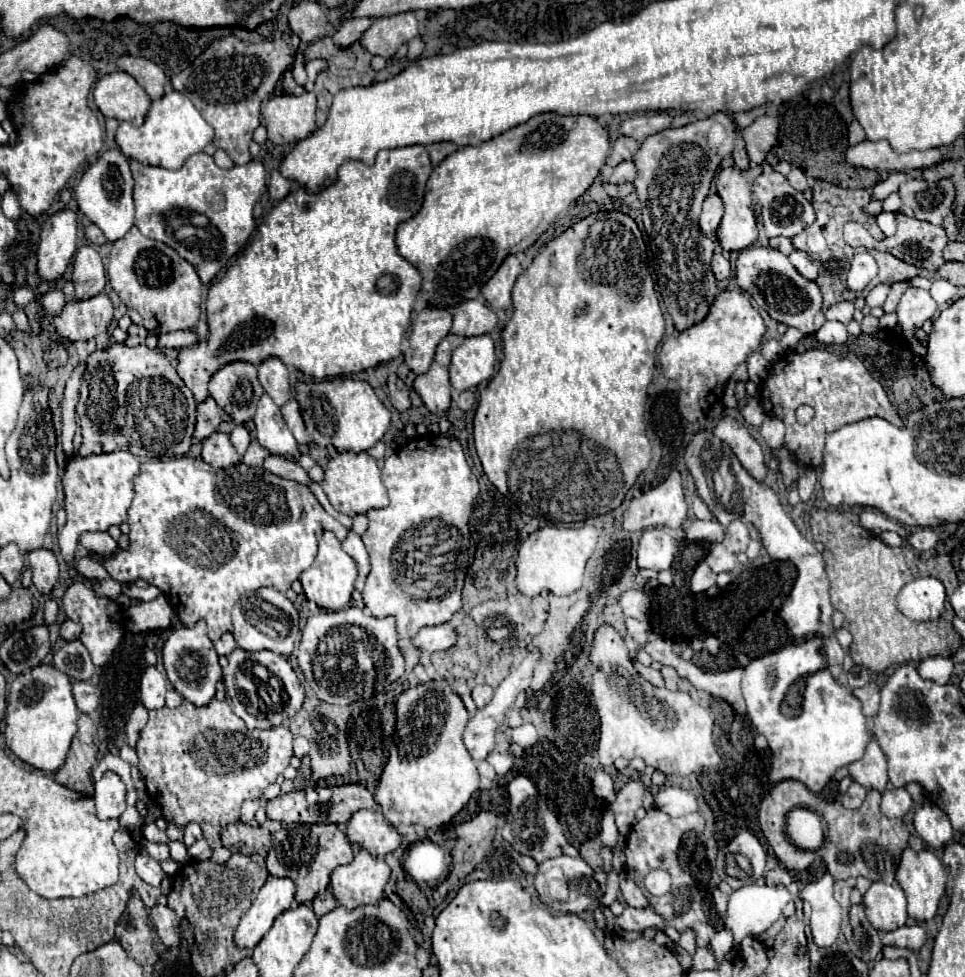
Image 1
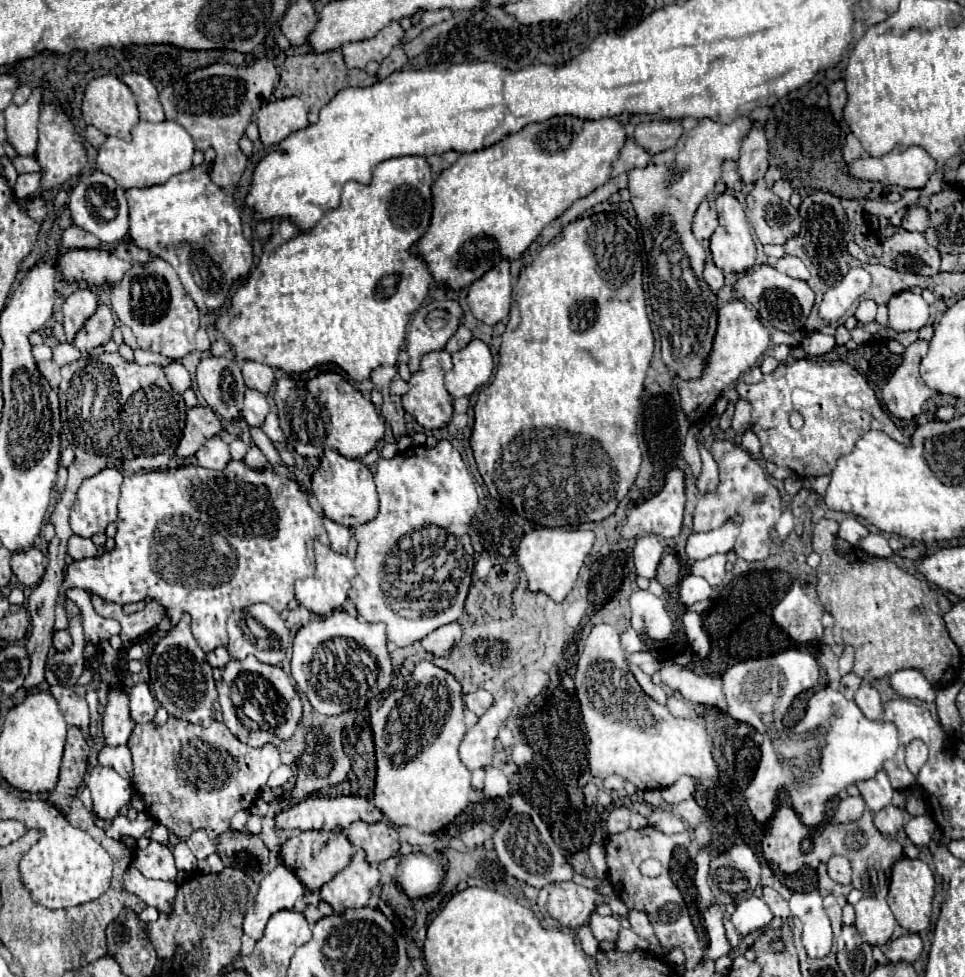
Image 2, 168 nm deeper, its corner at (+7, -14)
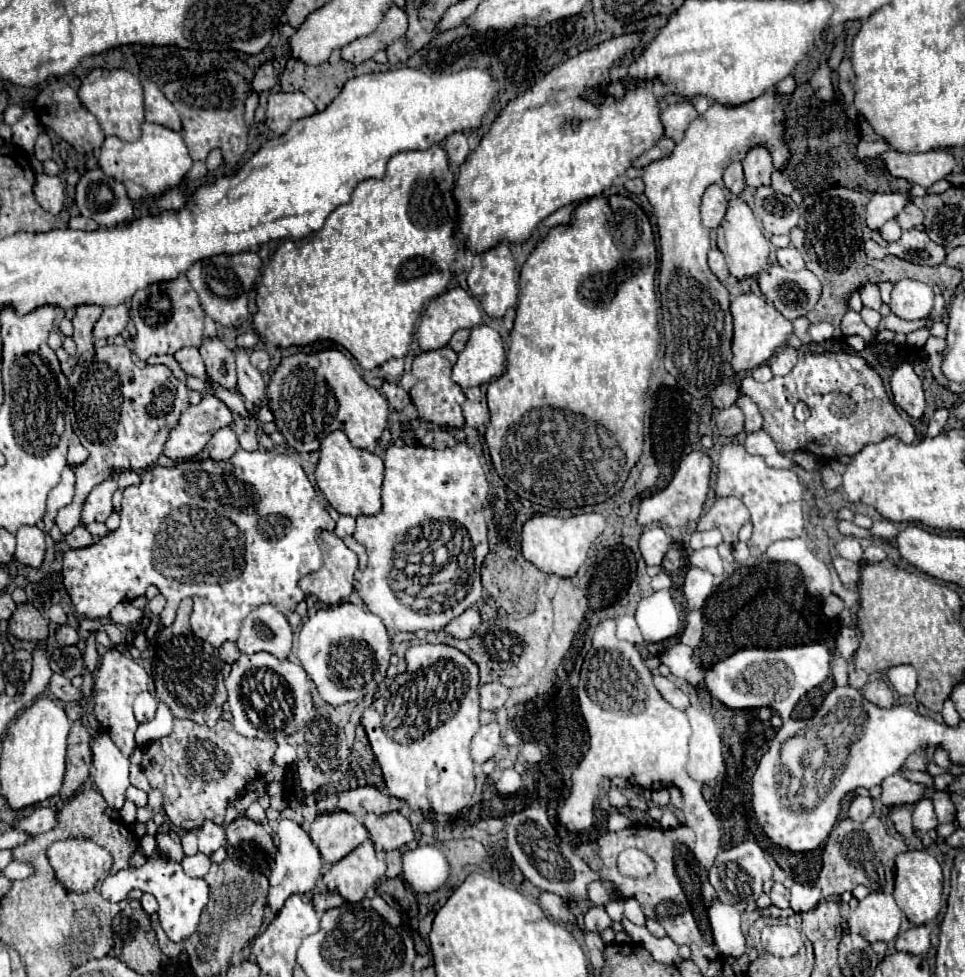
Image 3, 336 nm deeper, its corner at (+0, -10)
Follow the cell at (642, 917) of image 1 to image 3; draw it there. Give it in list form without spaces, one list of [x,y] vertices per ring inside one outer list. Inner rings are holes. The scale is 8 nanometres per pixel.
[[[591,907],[585,915],[585,931],[603,931],[611,925],[613,925],[613,921],[607,915],[605,907]]]

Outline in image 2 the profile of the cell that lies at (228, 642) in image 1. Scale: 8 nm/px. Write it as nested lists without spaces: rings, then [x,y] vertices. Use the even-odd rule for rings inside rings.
[[[217,647],[214,651],[207,654],[207,661],[212,668],[222,669],[231,659],[228,651],[224,647]]]

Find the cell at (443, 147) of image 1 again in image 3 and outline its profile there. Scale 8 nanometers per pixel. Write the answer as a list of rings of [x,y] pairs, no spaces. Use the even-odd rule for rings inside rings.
[[[455,133],[455,135],[449,135],[445,141],[443,141],[443,149],[447,151],[447,157],[449,157],[449,163],[451,167],[459,167],[467,153],[469,153],[469,147],[467,147],[467,137],[465,133]]]

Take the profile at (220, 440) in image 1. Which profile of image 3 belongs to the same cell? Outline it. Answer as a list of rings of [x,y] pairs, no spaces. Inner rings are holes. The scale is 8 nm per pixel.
[[[223,427],[219,429],[211,441],[207,443],[207,451],[209,451],[209,457],[215,459],[215,461],[227,461],[231,459],[231,455],[239,449],[239,441],[237,441],[237,435],[233,433],[231,427]]]

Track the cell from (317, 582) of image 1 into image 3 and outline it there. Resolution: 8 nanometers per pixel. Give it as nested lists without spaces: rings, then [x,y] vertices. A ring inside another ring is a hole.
[[[327,531],[319,533],[319,543],[323,551],[323,567],[305,575],[299,581],[299,587],[327,605],[339,605],[353,591],[357,555],[337,535]]]

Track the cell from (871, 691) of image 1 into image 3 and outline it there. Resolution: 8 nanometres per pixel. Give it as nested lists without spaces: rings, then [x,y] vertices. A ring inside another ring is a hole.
[[[873,679],[865,685],[863,689],[863,697],[869,701],[869,703],[875,703],[877,707],[893,707],[893,695],[887,687],[887,683],[883,679]]]

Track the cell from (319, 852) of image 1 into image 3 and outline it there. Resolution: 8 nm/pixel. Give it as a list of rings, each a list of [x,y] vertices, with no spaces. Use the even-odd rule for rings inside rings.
[[[321,813],[309,827],[309,837],[325,863],[337,863],[369,839],[361,819],[351,813]]]

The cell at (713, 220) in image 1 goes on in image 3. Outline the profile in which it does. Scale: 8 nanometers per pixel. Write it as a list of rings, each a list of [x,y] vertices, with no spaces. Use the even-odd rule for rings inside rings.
[[[711,185],[705,195],[703,195],[703,203],[701,203],[701,219],[703,225],[707,229],[717,229],[719,223],[723,221],[727,209],[727,195],[723,191],[721,185]]]

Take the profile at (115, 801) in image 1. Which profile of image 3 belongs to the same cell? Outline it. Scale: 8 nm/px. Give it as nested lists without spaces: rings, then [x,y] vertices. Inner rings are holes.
[[[99,733],[91,741],[93,749],[93,781],[109,807],[121,809],[129,783],[129,759],[117,749],[107,733]]]

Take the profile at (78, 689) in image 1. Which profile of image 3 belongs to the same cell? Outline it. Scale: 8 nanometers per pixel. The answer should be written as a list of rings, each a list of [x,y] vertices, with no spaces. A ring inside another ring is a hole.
[[[55,673],[55,675],[51,677],[49,687],[51,687],[53,695],[55,695],[59,701],[63,701],[63,703],[79,703],[79,699],[83,697],[81,689],[73,687],[71,681],[65,679],[65,677],[59,675],[59,673]]]

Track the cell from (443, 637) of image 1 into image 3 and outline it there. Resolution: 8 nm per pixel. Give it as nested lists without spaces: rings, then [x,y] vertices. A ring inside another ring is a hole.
[[[467,609],[465,613],[461,613],[459,617],[455,617],[447,627],[445,627],[445,633],[455,637],[455,639],[467,639],[471,637],[477,627],[479,627],[481,619],[479,619],[479,611],[477,609]]]

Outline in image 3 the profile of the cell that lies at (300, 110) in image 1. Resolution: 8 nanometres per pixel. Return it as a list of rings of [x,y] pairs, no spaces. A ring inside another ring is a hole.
[[[271,93],[267,101],[267,121],[265,125],[277,133],[283,135],[291,123],[303,117],[315,115],[313,101],[303,93]]]

